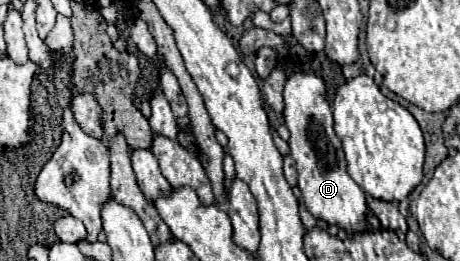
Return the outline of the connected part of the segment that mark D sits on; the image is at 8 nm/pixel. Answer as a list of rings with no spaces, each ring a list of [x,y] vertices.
[[[295,72],[293,76],[289,76],[285,84],[283,98],[285,98],[283,118],[285,126],[291,132],[289,148],[291,156],[295,158],[295,168],[299,176],[297,186],[303,194],[305,206],[315,218],[321,218],[327,224],[337,224],[349,234],[369,230],[365,222],[365,216],[369,212],[365,192],[347,174],[345,154],[341,148],[341,140],[333,130],[333,110],[331,104],[327,102],[323,78],[317,76],[315,72]]]

